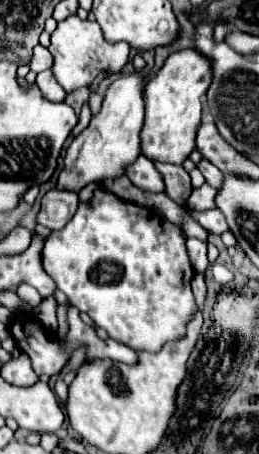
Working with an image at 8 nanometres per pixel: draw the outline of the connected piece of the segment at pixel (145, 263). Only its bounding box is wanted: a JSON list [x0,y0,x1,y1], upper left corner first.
[41,191,197,351]

